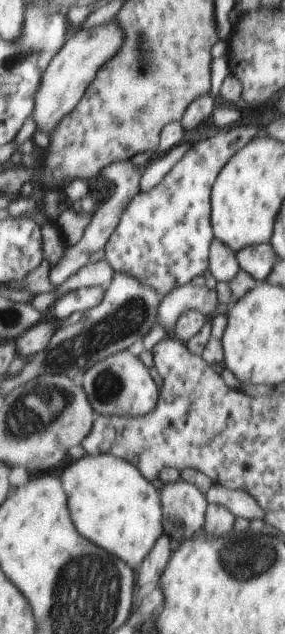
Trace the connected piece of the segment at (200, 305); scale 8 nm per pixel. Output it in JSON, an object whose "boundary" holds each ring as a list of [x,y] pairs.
{"boundary":[[[184,284],[171,289],[167,294],[161,296],[156,312],[157,321],[162,329],[170,334],[174,329],[176,319],[187,311],[203,310],[207,316],[211,316],[216,309],[216,293],[213,289],[205,286],[193,287]]]}

